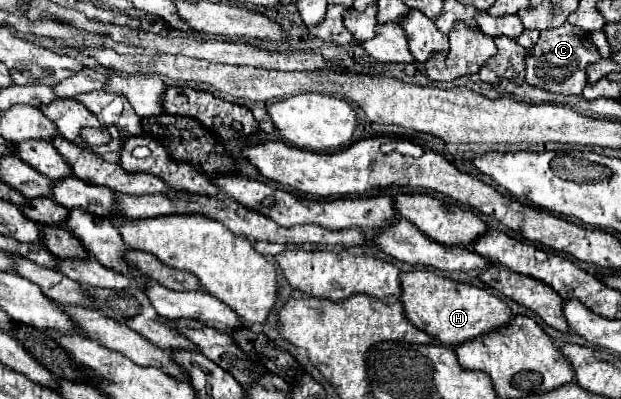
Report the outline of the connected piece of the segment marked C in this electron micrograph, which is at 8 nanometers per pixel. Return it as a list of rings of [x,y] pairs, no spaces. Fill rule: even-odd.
[[[566,22],[560,28],[542,30],[536,46],[526,52],[526,58],[524,58],[526,82],[536,88],[544,88],[544,90],[556,92],[556,94],[582,94],[584,86],[588,84],[586,66],[600,58],[602,56],[600,56],[598,48],[594,46],[590,34],[584,32],[582,28],[576,28]]]

